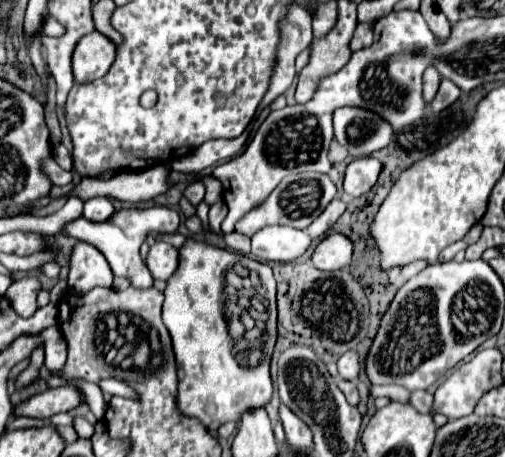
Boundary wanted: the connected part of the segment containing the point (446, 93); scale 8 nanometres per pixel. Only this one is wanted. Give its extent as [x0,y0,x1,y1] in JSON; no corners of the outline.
[431,78,461,112]

